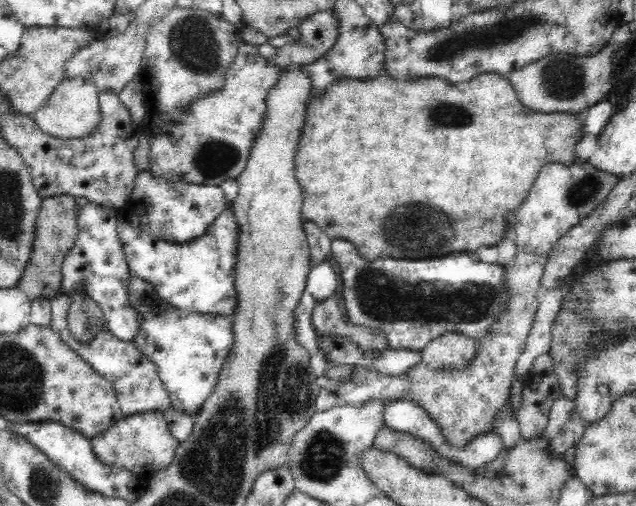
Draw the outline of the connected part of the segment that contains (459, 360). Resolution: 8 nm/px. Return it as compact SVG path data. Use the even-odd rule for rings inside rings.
M460 330L440 334L420 350L421 360L429 369L464 369L476 355L476 343Z

